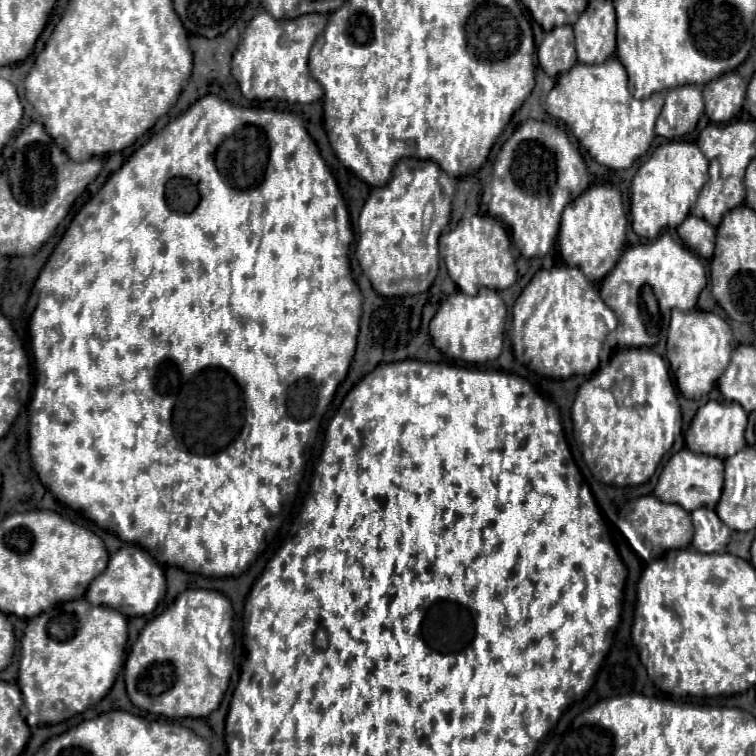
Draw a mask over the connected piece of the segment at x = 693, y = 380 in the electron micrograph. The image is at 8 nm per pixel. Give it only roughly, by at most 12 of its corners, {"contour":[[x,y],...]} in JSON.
{"contour":[[675,310],[667,360],[681,394],[707,396],[731,358],[713,312]]}

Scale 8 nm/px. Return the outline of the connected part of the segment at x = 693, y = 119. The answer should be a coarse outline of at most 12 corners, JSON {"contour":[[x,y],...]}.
{"contour":[[671,88],[655,132],[677,138],[703,114],[702,88]]}

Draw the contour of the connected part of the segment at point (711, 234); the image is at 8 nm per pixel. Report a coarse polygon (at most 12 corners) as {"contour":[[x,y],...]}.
{"contour":[[697,216],[677,228],[683,244],[701,258],[713,256],[715,228]]}

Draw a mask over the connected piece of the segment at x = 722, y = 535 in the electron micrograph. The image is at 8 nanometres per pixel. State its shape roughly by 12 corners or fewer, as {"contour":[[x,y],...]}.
{"contour":[[699,508],[691,546],[725,552],[731,532],[715,510]]}

